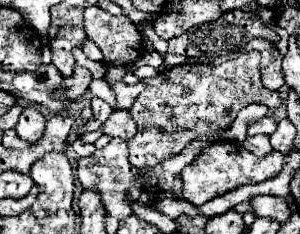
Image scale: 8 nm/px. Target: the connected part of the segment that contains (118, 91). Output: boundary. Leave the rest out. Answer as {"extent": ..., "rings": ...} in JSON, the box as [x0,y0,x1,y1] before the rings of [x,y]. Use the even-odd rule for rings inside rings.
{"extent":[108,67,144,109],"rings":[[[124,67],[116,69],[116,77],[108,77],[108,83],[116,95],[116,109],[130,109],[134,99],[138,97],[138,93],[144,89],[144,83],[136,83],[136,85],[126,85],[122,81],[124,77]]]}

